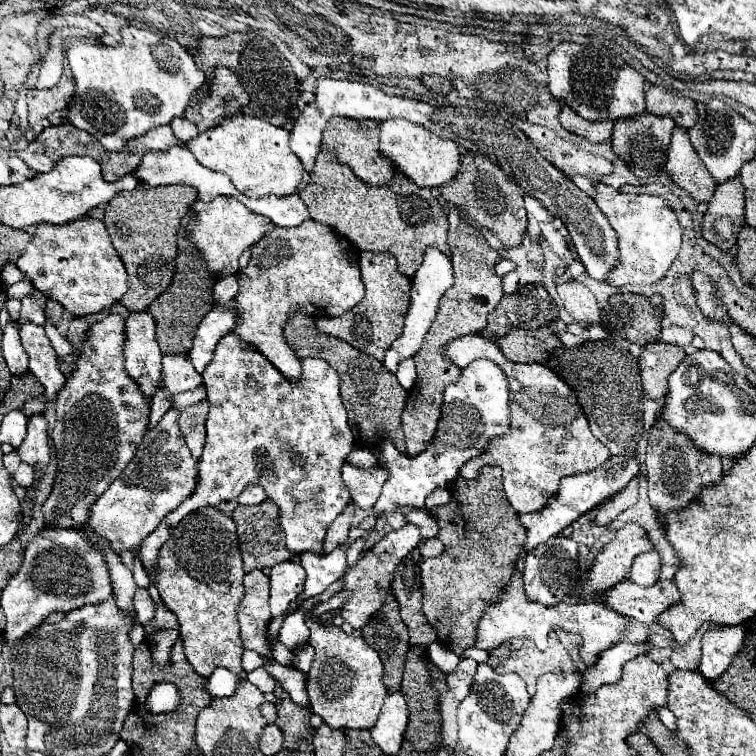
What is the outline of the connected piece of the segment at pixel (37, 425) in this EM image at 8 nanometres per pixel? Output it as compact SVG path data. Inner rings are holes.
M31 416L27 424L27 436L17 448L17 454L23 462L45 470L49 464L49 440L47 440L47 420L45 416Z

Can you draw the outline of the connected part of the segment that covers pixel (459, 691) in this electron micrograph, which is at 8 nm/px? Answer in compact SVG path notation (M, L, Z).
M461 658L459 664L457 664L457 668L445 676L445 682L447 682L447 686L449 686L449 690L451 690L451 694L453 694L455 700L463 700L467 696L469 686L473 682L473 672L477 668L473 664L477 664L477 662Z

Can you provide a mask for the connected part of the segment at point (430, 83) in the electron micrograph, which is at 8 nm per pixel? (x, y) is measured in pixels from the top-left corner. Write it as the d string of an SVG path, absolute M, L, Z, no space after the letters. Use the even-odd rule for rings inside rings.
M423 76L421 80L423 80L423 84L425 84L429 90L433 90L433 92L449 94L449 90L451 90L451 82L449 82L449 80L443 80L443 78L439 78L439 76Z

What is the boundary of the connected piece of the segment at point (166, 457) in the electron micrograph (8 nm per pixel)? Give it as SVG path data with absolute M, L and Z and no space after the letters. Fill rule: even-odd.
M169 410L161 422L147 430L143 436L135 458L127 464L117 480L99 496L99 500L91 508L89 526L107 538L115 552L133 550L139 542L153 532L159 522L173 512L195 488L197 478L197 462L191 458L189 448L181 436L177 424L179 410Z

